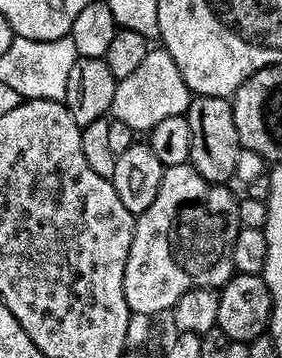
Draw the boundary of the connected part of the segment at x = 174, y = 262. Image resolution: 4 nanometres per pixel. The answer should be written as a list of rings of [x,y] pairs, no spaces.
[[[167,165],[162,170],[160,191],[152,199],[152,207],[137,214],[132,235],[132,247],[128,251],[128,263],[124,267],[124,287],[120,291],[121,300],[126,300],[130,313],[139,313],[153,318],[157,313],[173,310],[174,304],[186,291],[193,288],[221,290],[234,276],[232,263],[232,243],[236,243],[239,231],[239,198],[225,184],[205,181],[193,165]]]

